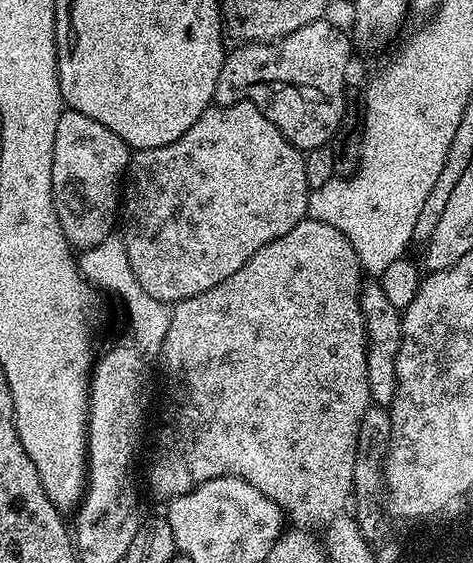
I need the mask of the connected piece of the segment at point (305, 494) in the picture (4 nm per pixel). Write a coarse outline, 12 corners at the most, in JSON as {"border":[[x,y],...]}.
{"border":[[305,217],[172,307],[148,483],[319,532],[371,402],[360,258]]}

